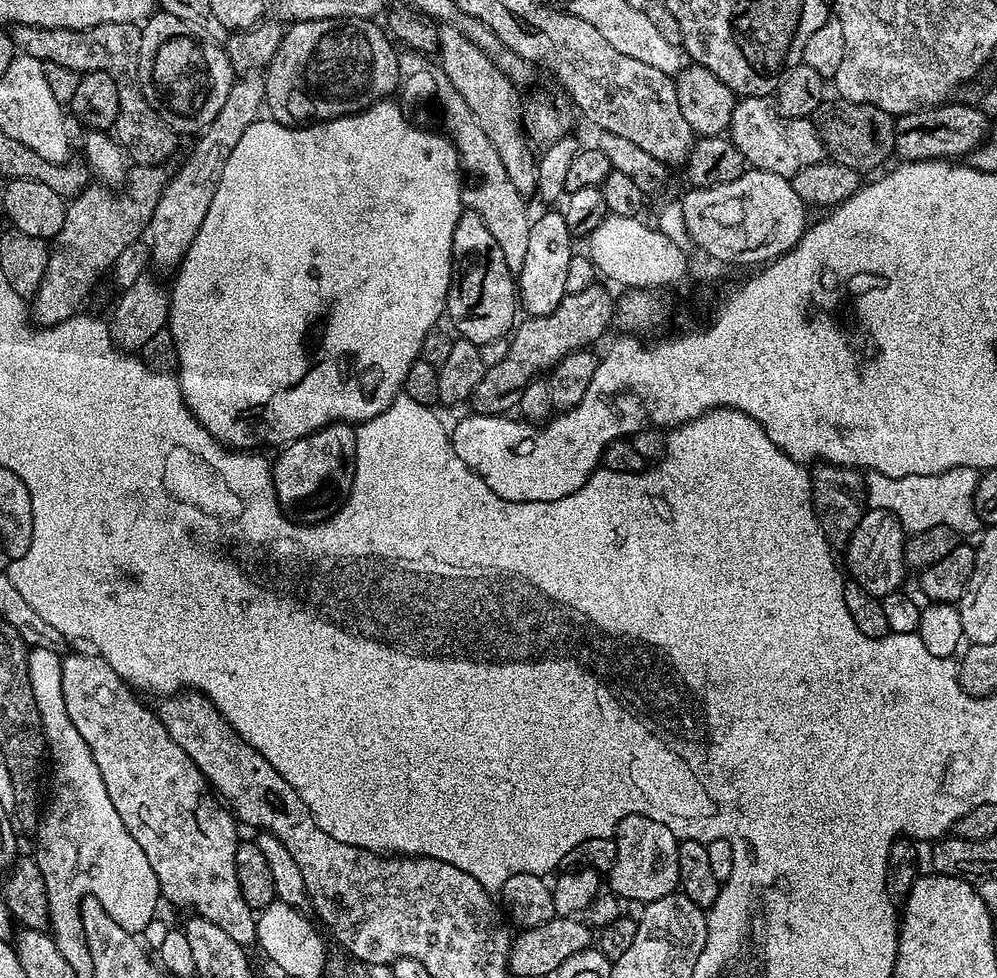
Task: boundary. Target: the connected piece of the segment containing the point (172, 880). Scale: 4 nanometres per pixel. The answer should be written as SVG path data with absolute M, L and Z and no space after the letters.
M76 652L73 656L65 655L60 666L66 714L70 714L70 722L74 722L86 746L90 746L90 754L94 754L94 763L102 774L102 782L106 782L106 794L110 794L110 802L114 802L118 818L122 818L134 842L142 846L142 854L146 854L154 874L158 874L161 897L180 908L192 908L188 910L206 917L221 930L226 930L234 942L245 946L251 946L255 940L257 943L257 913L246 906L246 898L242 898L242 890L238 890L238 824L231 811L218 803L217 797L210 791L208 781L198 766L194 766L186 750L182 750L182 746L178 746L178 742L166 734L166 726L162 726L159 715L153 709L151 712L142 701L136 700L137 693L124 683L124 679L103 658L95 654L83 656Z

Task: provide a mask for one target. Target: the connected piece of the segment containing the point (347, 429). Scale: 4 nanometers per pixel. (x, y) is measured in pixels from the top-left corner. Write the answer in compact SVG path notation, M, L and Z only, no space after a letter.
M341 422L339 424L327 424L326 427L318 429L316 432L311 432L308 436L303 436L294 440L292 444L285 444L279 449L280 457L274 460L272 464L272 481L274 482L274 490L276 491L276 500L280 503L280 507L291 519L302 524L320 524L324 520L329 520L335 512L341 508L346 502L346 498L352 489L352 470L356 459L356 428L351 423Z

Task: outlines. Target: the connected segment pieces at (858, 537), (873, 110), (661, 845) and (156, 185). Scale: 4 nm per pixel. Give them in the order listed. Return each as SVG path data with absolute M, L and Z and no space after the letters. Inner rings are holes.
M872 510L860 521L860 525L854 530L854 534L848 539L843 549L847 575L866 594L874 594L883 597L891 592L901 591L904 585L904 541L906 533L900 525L900 520L893 512L883 510ZM848 563L848 568L847 564Z
M851 102L837 103L837 108L828 116L828 125L823 125L824 151L835 163L850 166L850 170L861 174L875 173L883 169L888 159L893 159L894 130L896 121L886 110L869 104Z
M630 814L622 818L614 837L618 858L614 858L614 866L606 874L607 887L621 901L637 900L645 904L677 891L680 886L680 840L676 834L673 829L662 826L662 822L654 822L654 818L646 818L642 814Z
M138 164L129 167L119 190L89 186L67 201L62 230L58 230L50 244L42 286L38 286L30 300L30 316L37 325L61 324L77 315L79 308L76 307L106 276L118 254L145 235L149 222L154 218L154 206L158 206L158 198L162 198L164 187L168 185L168 170L159 164Z

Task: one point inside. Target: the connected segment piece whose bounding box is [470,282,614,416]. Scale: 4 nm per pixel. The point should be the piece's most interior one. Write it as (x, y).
(538, 343)

